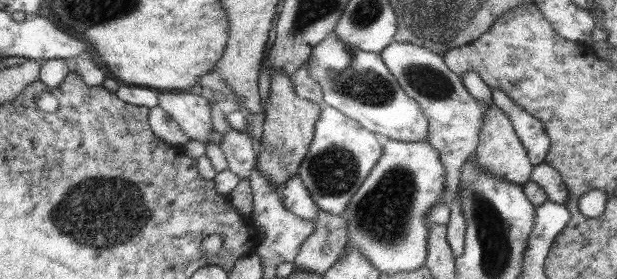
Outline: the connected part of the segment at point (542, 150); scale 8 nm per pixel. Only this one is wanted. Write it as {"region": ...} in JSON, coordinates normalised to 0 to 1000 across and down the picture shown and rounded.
{"region":[[[797,315],[796,344],[797,369],[828,430],[833,477],[853,538],[859,588],[865,595],[878,584],[890,538],[890,498],[880,444],[875,444],[870,423],[853,409],[843,380],[836,380],[820,330]]]}

